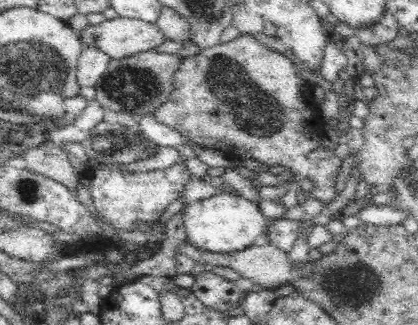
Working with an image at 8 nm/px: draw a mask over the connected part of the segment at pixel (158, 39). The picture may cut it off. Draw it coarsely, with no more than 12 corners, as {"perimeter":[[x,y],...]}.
{"perimeter":[[107,19],[80,33],[85,46],[121,59],[166,37],[140,19]]}

